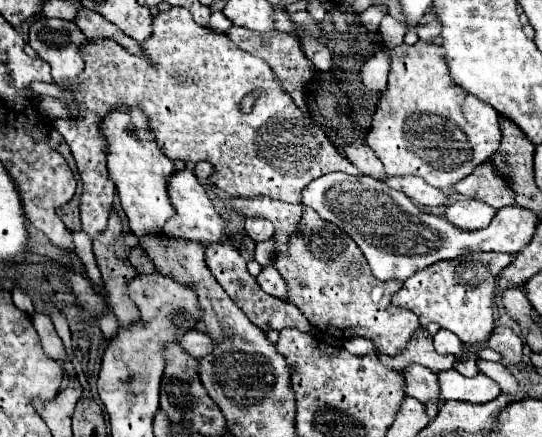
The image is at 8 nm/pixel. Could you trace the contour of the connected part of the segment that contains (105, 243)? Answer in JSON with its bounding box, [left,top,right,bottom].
[94,208,138,324]

